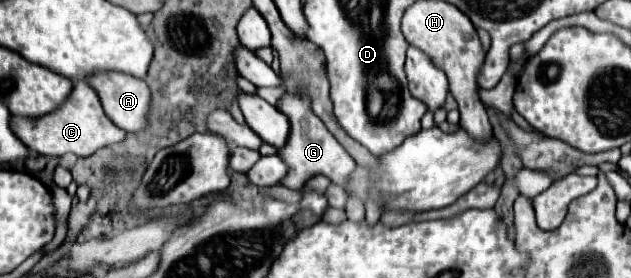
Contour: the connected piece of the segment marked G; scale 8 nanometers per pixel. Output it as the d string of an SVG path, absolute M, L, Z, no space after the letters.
M285 94L279 110L289 118L291 122L291 136L289 136L289 144L285 148L279 150L281 158L287 162L289 166L289 174L283 178L283 184L291 190L301 188L303 184L307 184L309 178L313 178L315 174L323 174L327 176L333 184L337 182L339 186L343 186L345 178L355 170L355 160L345 152L345 148L341 148L341 144L335 140L335 136L325 128L325 124L309 110L309 102L305 98L299 98L295 94Z

